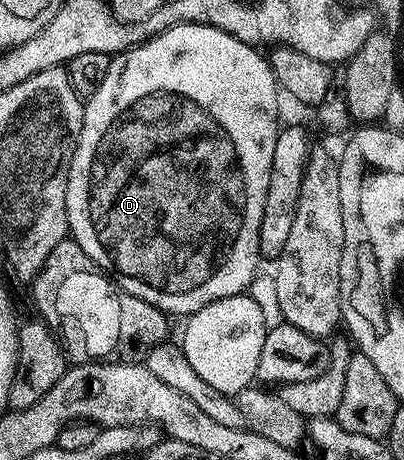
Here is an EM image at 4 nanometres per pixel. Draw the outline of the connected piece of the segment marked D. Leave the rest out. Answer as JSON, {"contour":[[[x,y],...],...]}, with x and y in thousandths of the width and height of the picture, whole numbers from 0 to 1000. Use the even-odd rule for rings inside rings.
{"contour":[[[510,54],[423,59],[389,80],[376,80],[371,89],[356,89],[349,98],[332,98],[327,107],[287,117],[277,126],[270,152],[245,180],[243,193],[223,204],[208,222],[205,276],[181,330],[181,343],[171,357],[171,387],[166,389],[166,476],[171,478],[171,502],[178,522],[188,524],[208,550],[240,574],[252,593],[267,598],[290,617],[302,637],[334,641],[344,650],[374,659],[411,685],[431,685],[428,680],[470,685],[495,676],[502,667],[512,667],[525,654],[552,650],[557,643],[604,639],[629,602],[639,600],[636,567],[641,570],[646,559],[641,493],[651,485],[651,433],[661,433],[661,398],[671,398],[671,346],[681,337],[681,302],[691,287],[691,270],[686,272],[686,202],[691,204],[691,187],[686,174],[676,170],[676,148],[666,143],[663,130],[653,122],[644,124],[636,115],[644,113],[629,100],[601,93],[592,85],[562,76],[562,67],[542,67],[532,59],[512,59]]]}

